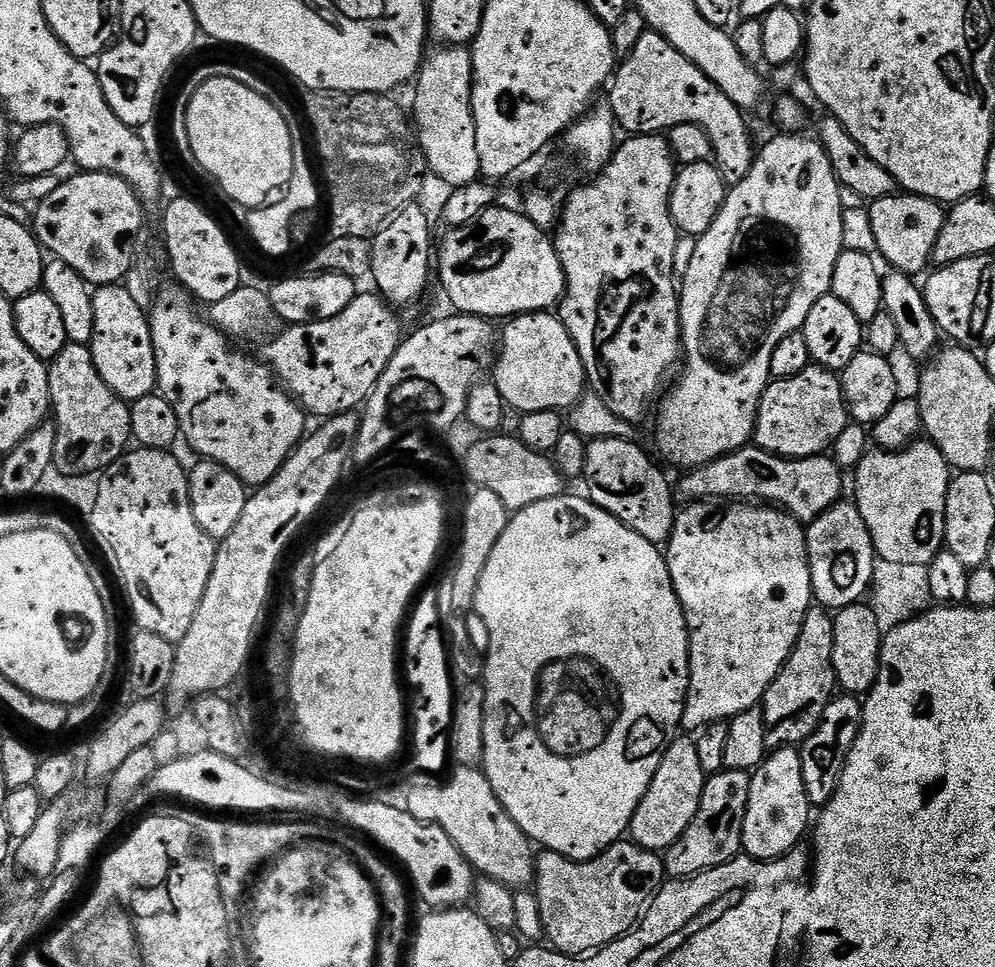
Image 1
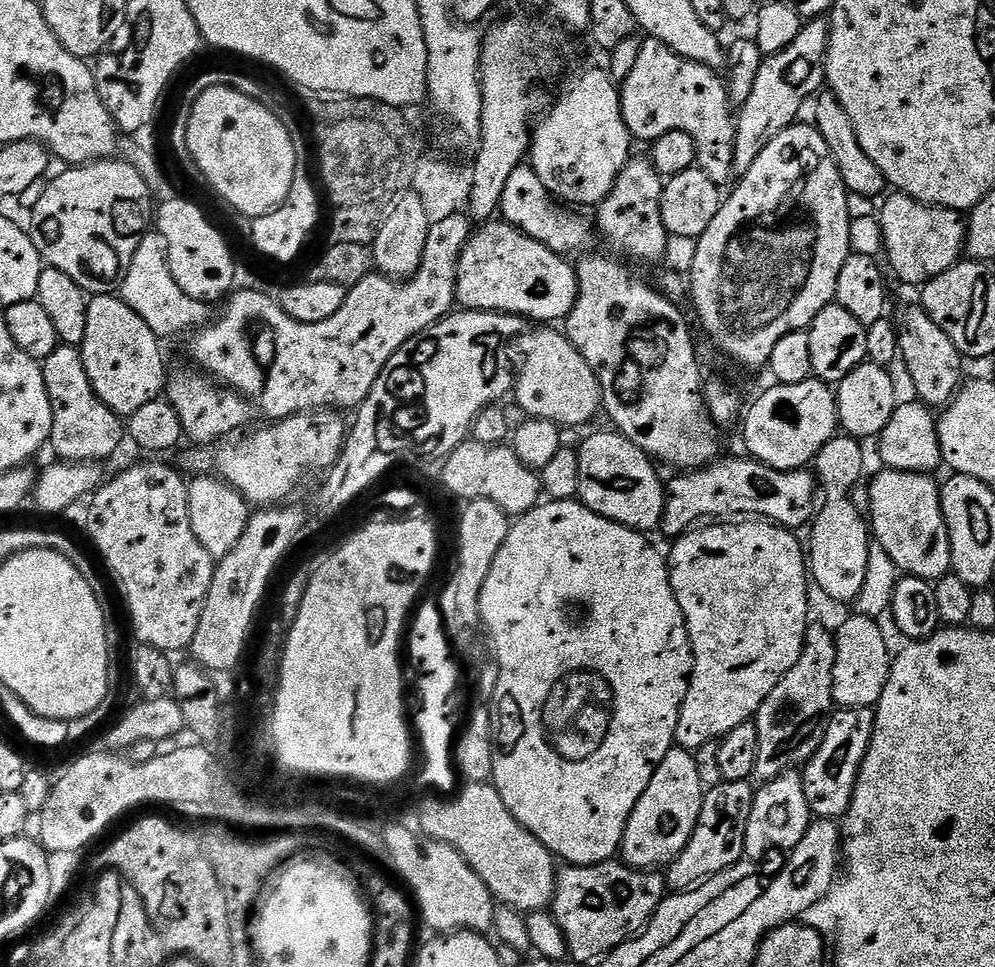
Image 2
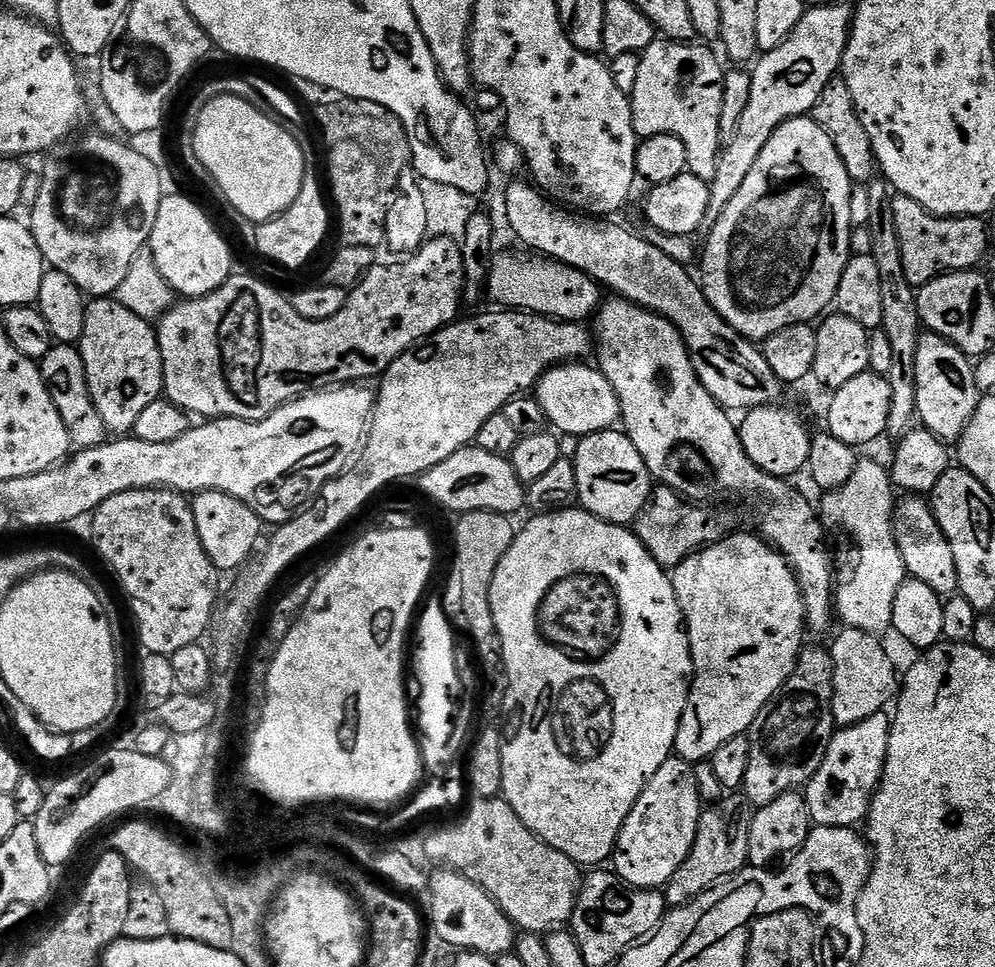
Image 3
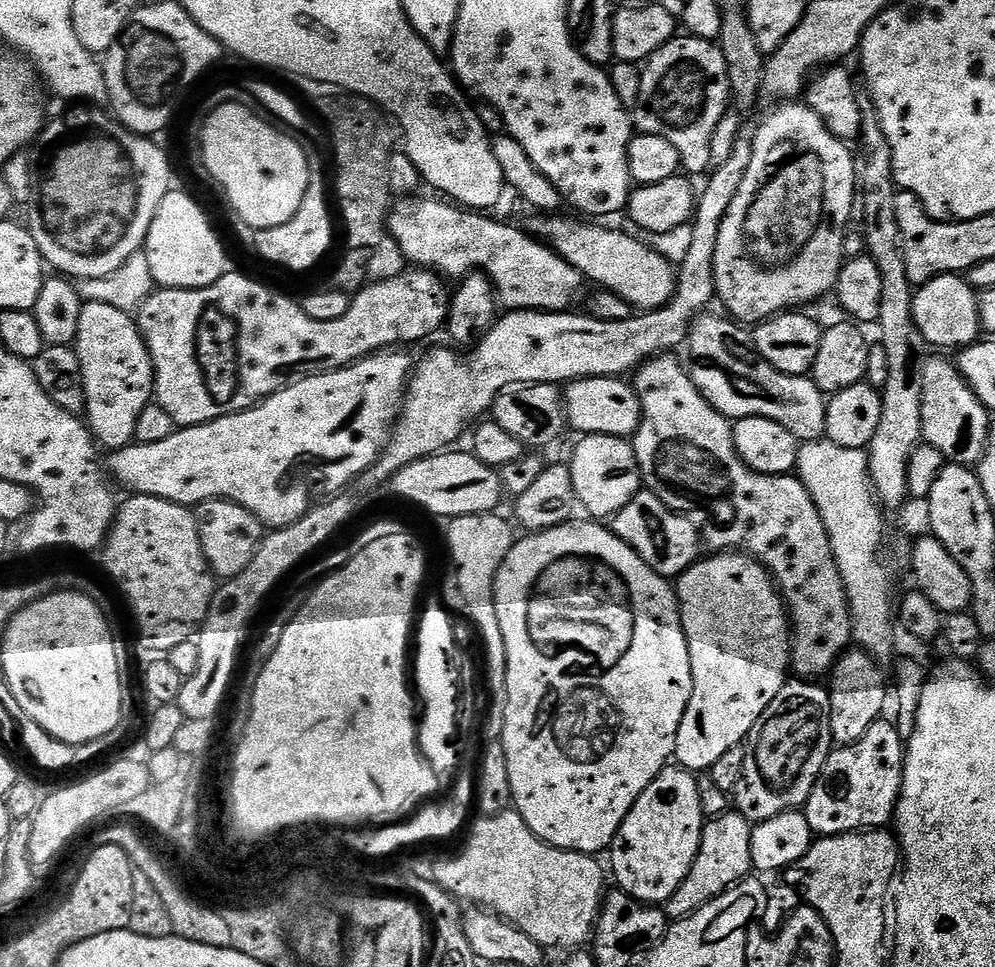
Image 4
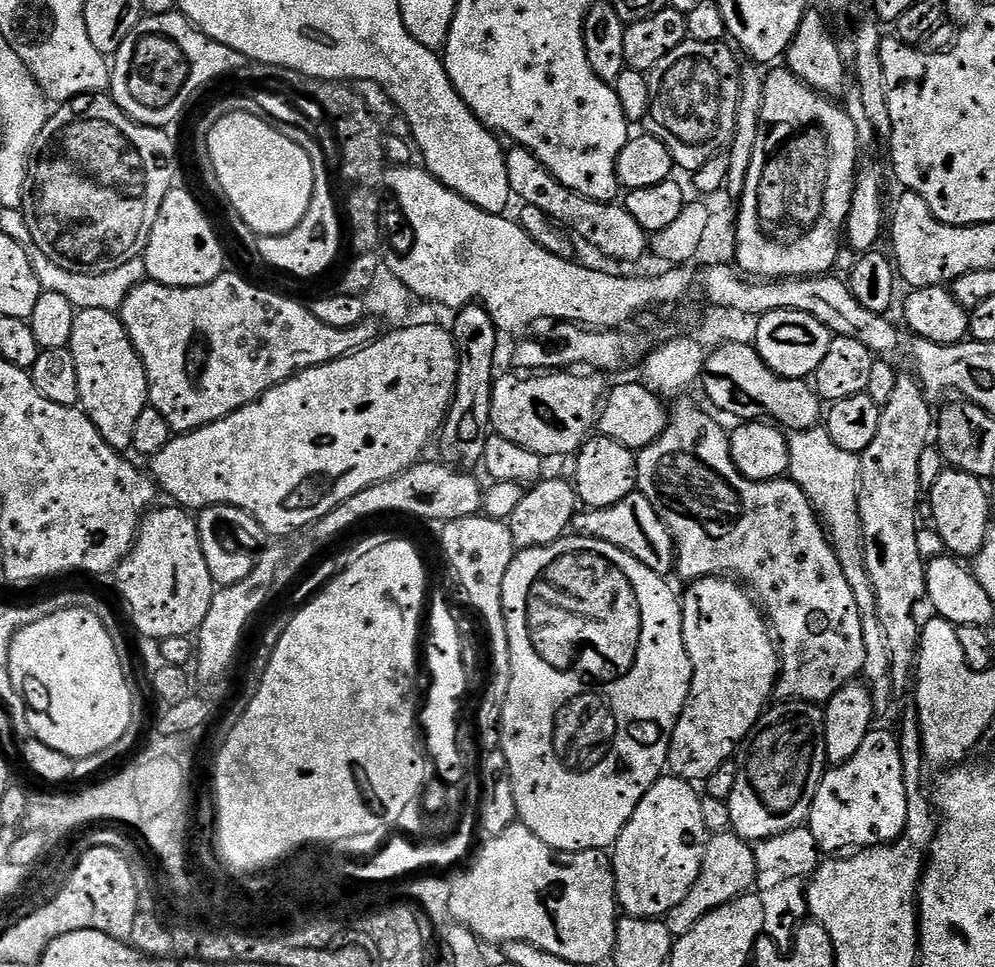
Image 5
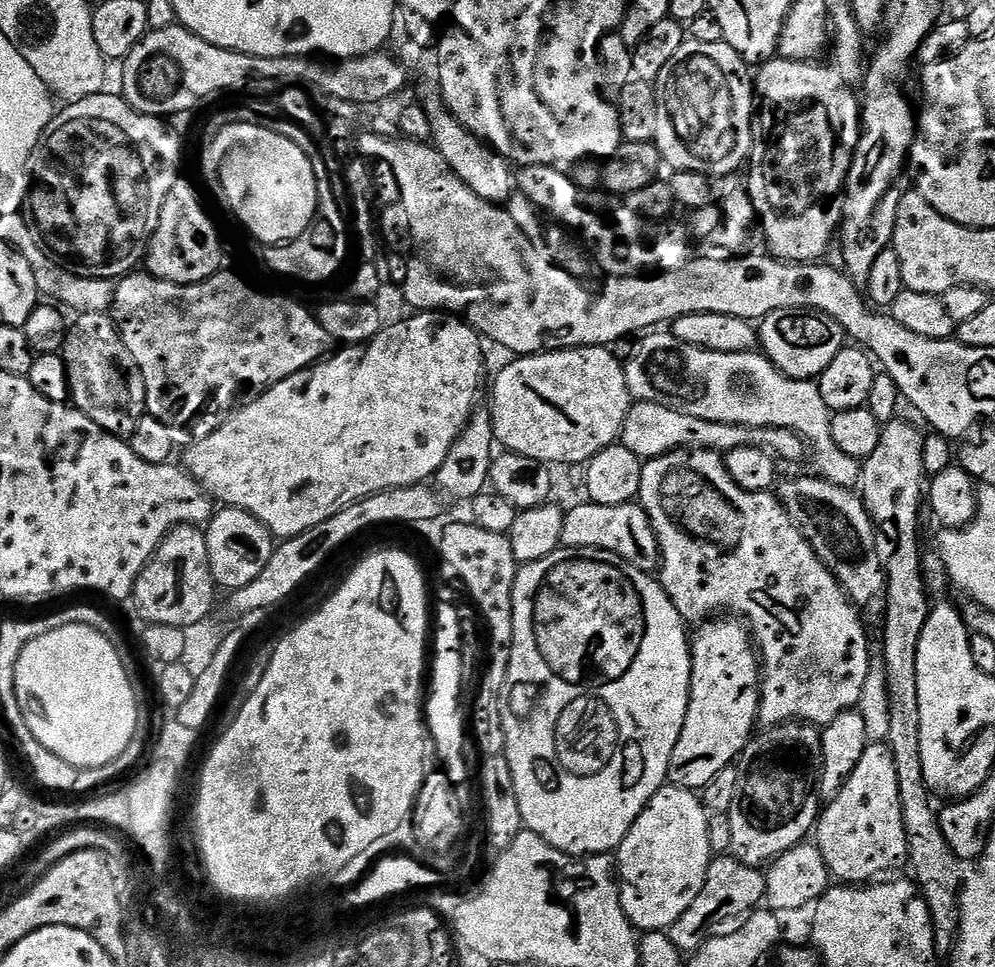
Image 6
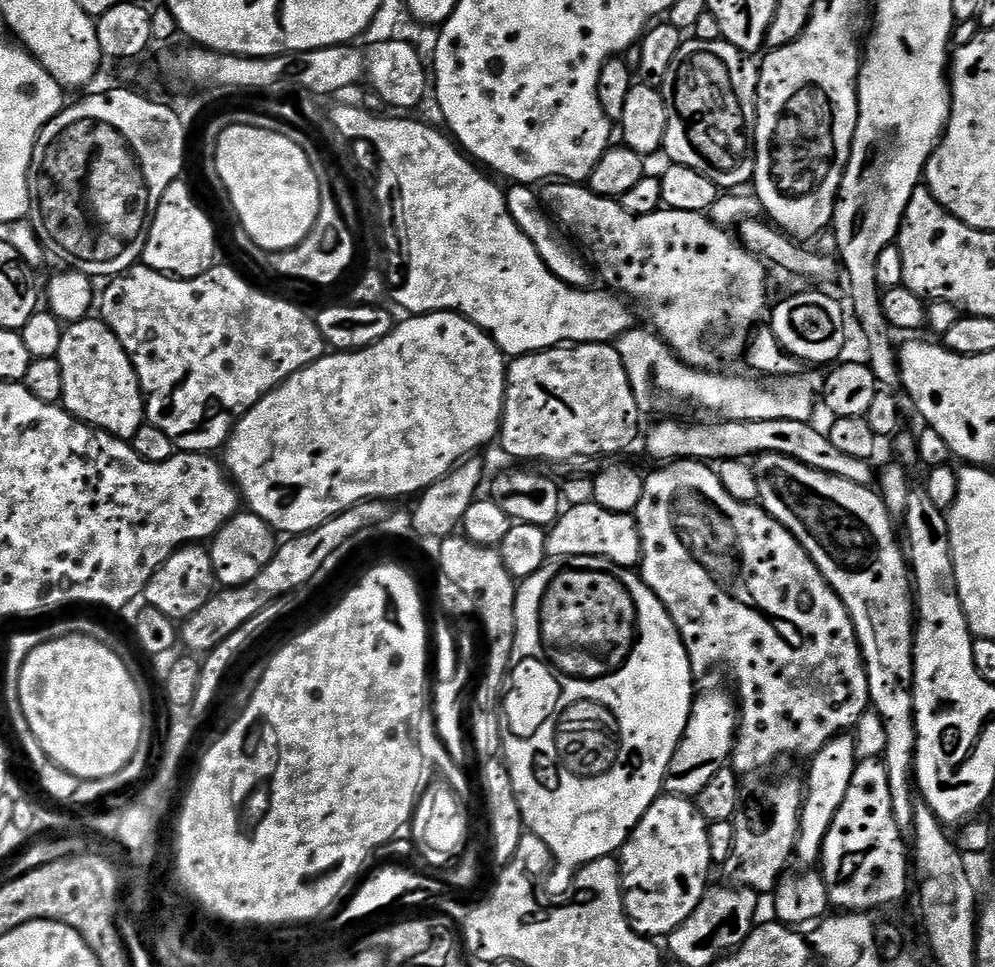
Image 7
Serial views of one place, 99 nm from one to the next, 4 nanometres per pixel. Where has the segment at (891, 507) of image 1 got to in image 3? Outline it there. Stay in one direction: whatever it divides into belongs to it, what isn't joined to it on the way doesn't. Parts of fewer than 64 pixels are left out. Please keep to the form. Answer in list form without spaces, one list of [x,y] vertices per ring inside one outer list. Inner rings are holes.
[[[915,494],[901,499],[892,517],[892,529],[908,576],[930,586],[941,598],[957,595],[958,566],[954,566],[954,550],[950,550],[950,542],[946,542],[946,534],[942,534],[929,501]]]

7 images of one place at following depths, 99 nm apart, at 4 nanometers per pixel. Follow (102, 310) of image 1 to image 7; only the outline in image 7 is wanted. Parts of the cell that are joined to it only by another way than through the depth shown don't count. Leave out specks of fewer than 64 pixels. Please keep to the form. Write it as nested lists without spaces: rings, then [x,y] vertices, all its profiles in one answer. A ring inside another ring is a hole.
[[[85,318],[76,324],[69,324],[62,334],[62,346],[58,346],[56,360],[62,366],[62,406],[76,420],[109,432],[120,440],[131,441],[134,434],[144,423],[144,394],[140,390],[138,374],[118,338],[109,330],[108,325],[99,318]]]

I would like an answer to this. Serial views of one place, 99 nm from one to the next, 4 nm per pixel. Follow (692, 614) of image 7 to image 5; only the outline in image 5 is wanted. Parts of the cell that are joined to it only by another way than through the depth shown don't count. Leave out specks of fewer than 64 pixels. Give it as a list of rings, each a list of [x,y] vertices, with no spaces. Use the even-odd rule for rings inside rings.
[[[688,398],[681,399],[671,405],[666,430],[650,446],[639,449],[636,457],[636,488],[643,496],[650,498],[650,506],[658,510],[658,518],[666,522],[670,534],[676,539],[675,575],[681,576],[684,582],[701,580],[707,576],[722,576],[739,582],[759,603],[762,611],[778,641],[780,649],[780,678],[776,682],[775,695],[781,701],[804,700],[807,704],[828,703],[834,694],[838,694],[847,684],[853,683],[863,673],[866,662],[866,642],[862,638],[862,618],[858,602],[854,602],[854,590],[850,590],[850,582],[846,582],[846,574],[842,574],[842,566],[838,562],[836,552],[832,548],[832,541],[826,535],[826,529],[816,509],[806,498],[806,494],[790,478],[779,480],[751,480],[746,478],[734,466],[734,458],[730,454],[729,433],[708,412],[695,408]]]

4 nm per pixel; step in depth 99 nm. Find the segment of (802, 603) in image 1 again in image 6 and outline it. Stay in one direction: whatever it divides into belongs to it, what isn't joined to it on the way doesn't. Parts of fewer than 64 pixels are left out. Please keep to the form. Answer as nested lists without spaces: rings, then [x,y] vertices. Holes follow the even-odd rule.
[[[709,618],[699,625],[695,632],[690,640],[692,677],[686,722],[682,722],[682,734],[678,734],[678,746],[674,746],[674,754],[670,754],[667,783],[678,788],[702,790],[706,782],[710,782],[710,778],[718,774],[718,770],[722,770],[739,757],[757,731],[762,665],[749,629],[739,619]]]

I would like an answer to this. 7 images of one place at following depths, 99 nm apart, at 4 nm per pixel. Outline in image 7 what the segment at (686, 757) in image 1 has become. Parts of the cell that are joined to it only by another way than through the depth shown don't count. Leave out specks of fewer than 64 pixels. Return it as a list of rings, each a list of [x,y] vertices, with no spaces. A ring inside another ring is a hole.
[[[662,794],[650,806],[650,810],[646,810],[646,814],[642,814],[642,818],[638,822],[638,826],[628,835],[627,842],[624,843],[623,848],[618,853],[620,861],[620,873],[624,879],[624,909],[628,911],[628,920],[632,924],[635,932],[640,933],[641,936],[649,938],[664,938],[669,932],[673,932],[678,926],[682,926],[682,922],[686,922],[686,918],[690,918],[690,914],[694,914],[694,910],[698,906],[698,902],[702,902],[705,892],[710,887],[708,881],[708,871],[714,868],[712,863],[712,855],[710,854],[710,838],[708,837],[707,820],[702,818],[702,814],[696,808],[695,803],[686,796],[673,796],[671,794]]]

